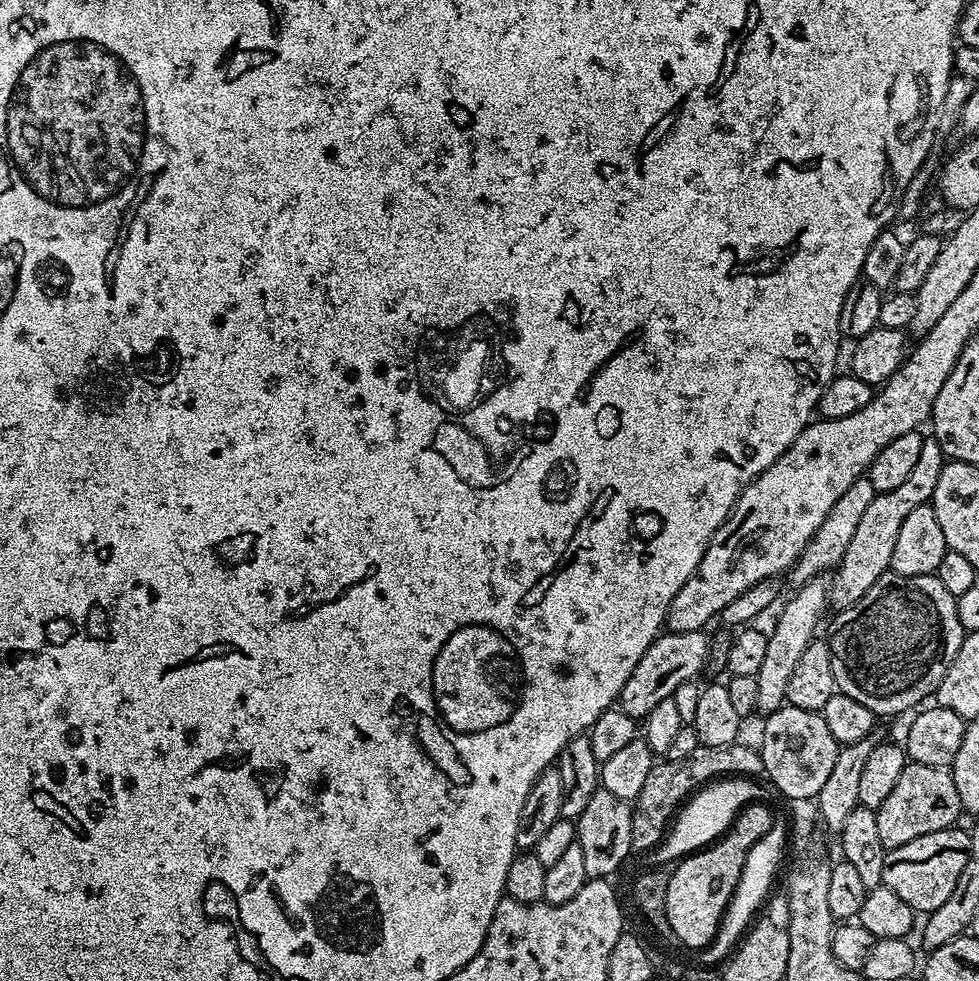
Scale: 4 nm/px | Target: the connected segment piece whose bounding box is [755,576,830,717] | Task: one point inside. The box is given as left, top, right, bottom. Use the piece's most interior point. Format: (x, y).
(796, 627)

